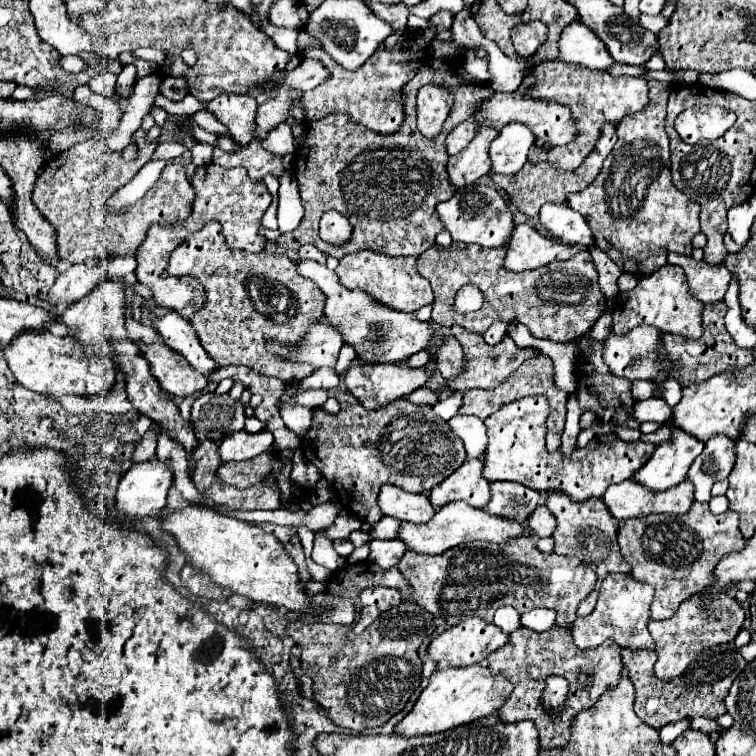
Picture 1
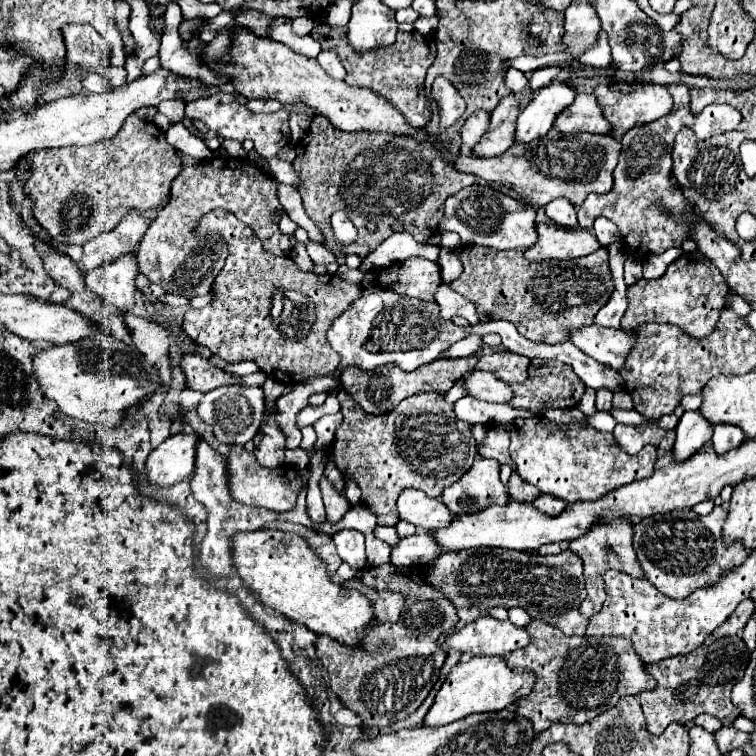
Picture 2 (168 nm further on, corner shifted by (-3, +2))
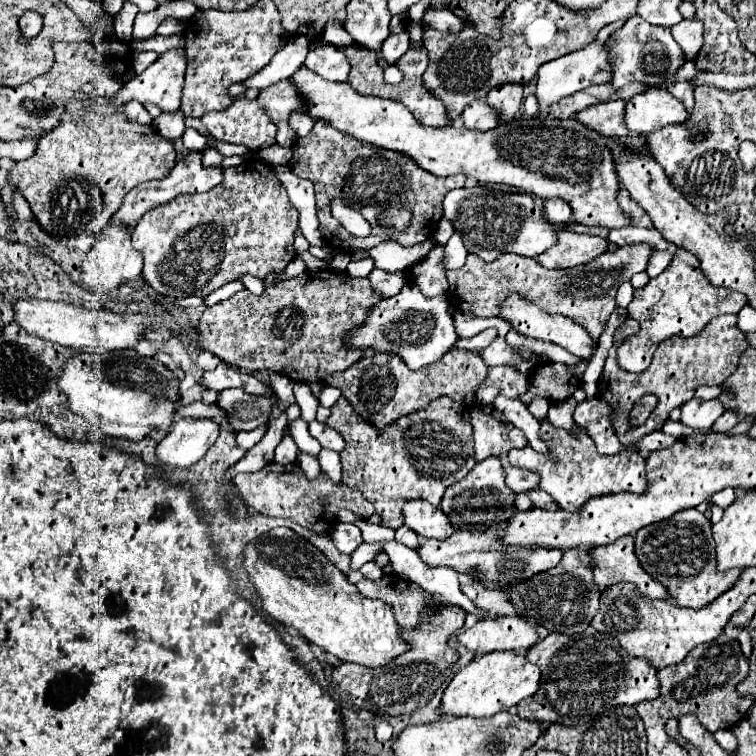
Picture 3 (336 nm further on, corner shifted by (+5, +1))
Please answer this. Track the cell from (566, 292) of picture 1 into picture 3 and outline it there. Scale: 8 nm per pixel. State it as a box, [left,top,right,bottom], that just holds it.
[446,243,652,341]

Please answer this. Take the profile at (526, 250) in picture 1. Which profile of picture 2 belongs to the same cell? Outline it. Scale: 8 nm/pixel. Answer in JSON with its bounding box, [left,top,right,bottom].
[524,222,602,260]

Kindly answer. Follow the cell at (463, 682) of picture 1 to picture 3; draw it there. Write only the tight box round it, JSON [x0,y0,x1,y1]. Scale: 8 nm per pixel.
[440,651,540,717]

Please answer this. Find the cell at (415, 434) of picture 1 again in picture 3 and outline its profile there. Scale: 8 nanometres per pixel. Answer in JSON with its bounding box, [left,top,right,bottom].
[326,397,476,529]

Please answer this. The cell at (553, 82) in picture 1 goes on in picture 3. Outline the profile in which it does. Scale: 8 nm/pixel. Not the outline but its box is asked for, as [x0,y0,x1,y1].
[624,89,688,135]

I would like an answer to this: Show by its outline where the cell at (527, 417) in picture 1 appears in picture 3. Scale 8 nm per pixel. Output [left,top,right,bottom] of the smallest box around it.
[508,419,646,511]

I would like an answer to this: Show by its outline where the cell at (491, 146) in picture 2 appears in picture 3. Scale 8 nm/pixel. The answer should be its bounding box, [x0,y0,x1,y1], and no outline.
[486,85,522,123]

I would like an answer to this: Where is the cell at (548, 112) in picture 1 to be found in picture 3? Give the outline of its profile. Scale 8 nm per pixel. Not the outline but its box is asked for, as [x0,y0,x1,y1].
[576,101,628,137]

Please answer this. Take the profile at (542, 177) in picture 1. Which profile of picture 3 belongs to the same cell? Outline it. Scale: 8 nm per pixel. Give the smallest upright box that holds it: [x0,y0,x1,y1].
[290,65,628,229]

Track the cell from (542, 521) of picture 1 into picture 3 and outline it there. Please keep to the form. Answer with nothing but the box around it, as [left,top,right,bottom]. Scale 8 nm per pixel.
[528,489,558,511]

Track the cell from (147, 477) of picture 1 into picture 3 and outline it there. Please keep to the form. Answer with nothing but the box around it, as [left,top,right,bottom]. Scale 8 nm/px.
[156,419,218,469]

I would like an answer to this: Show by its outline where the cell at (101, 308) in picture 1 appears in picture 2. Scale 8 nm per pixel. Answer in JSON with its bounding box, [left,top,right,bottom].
[84,254,138,312]

